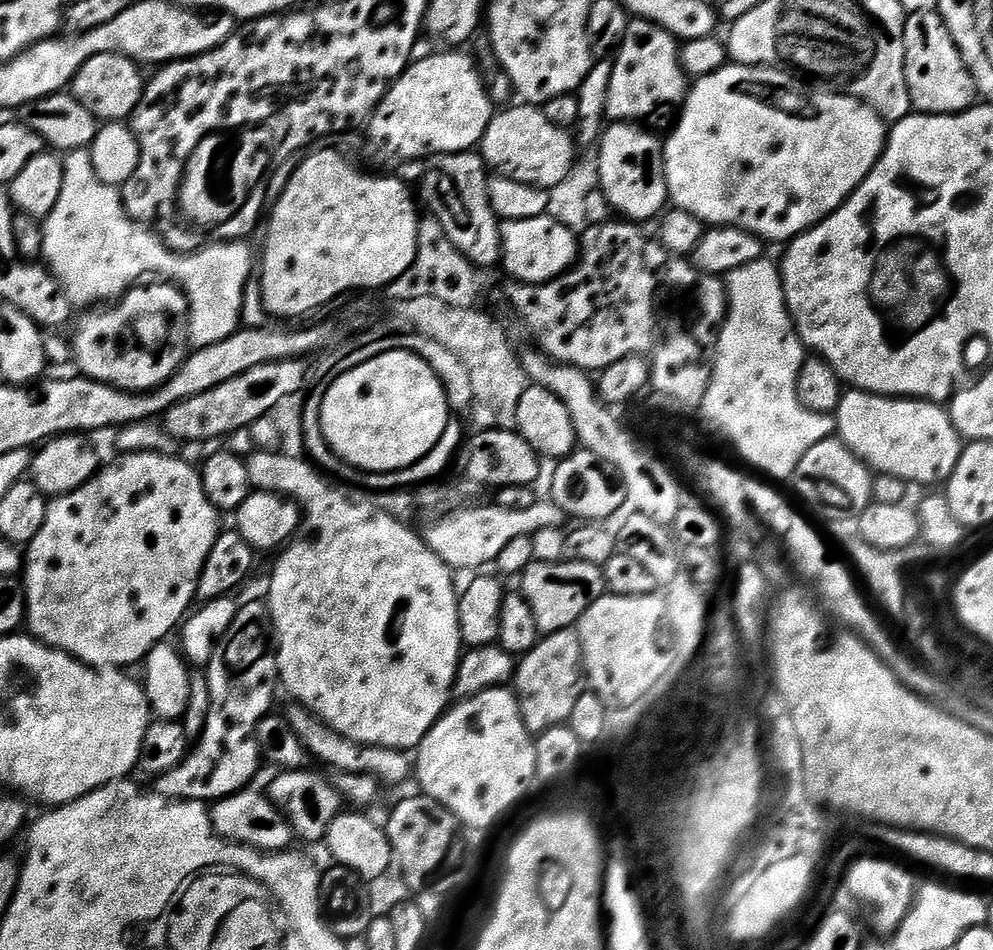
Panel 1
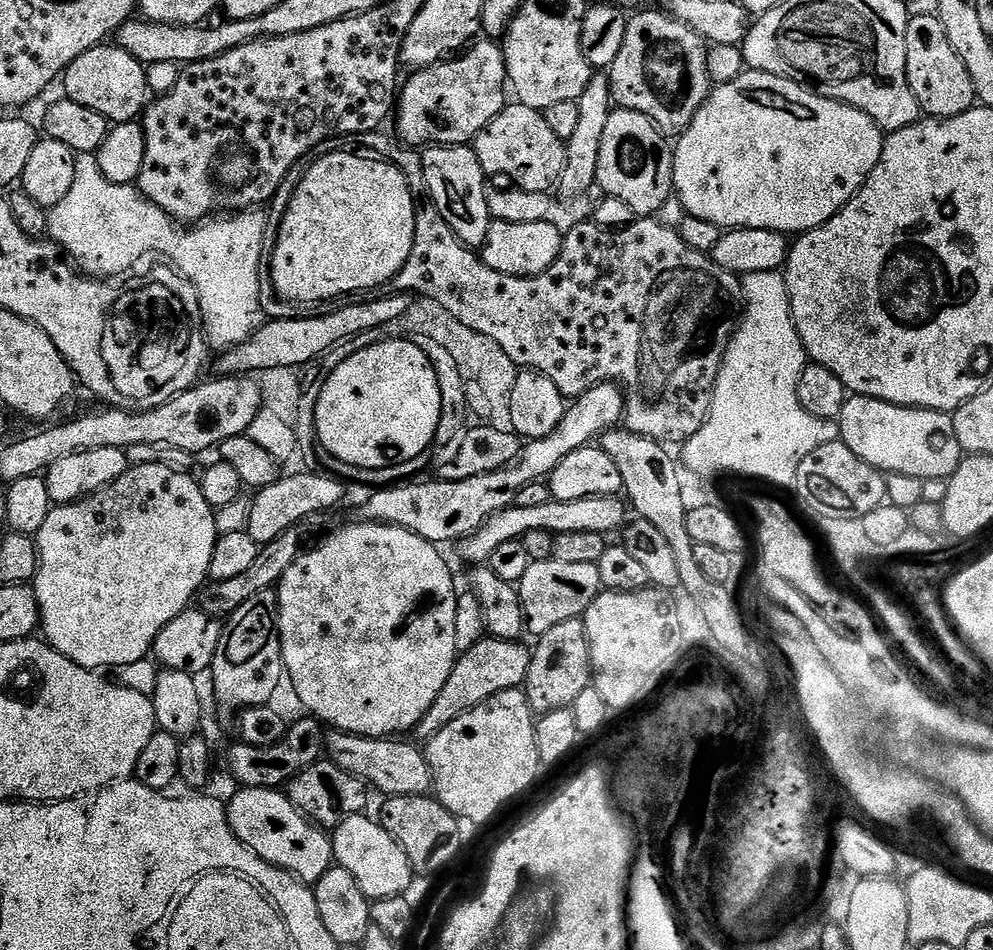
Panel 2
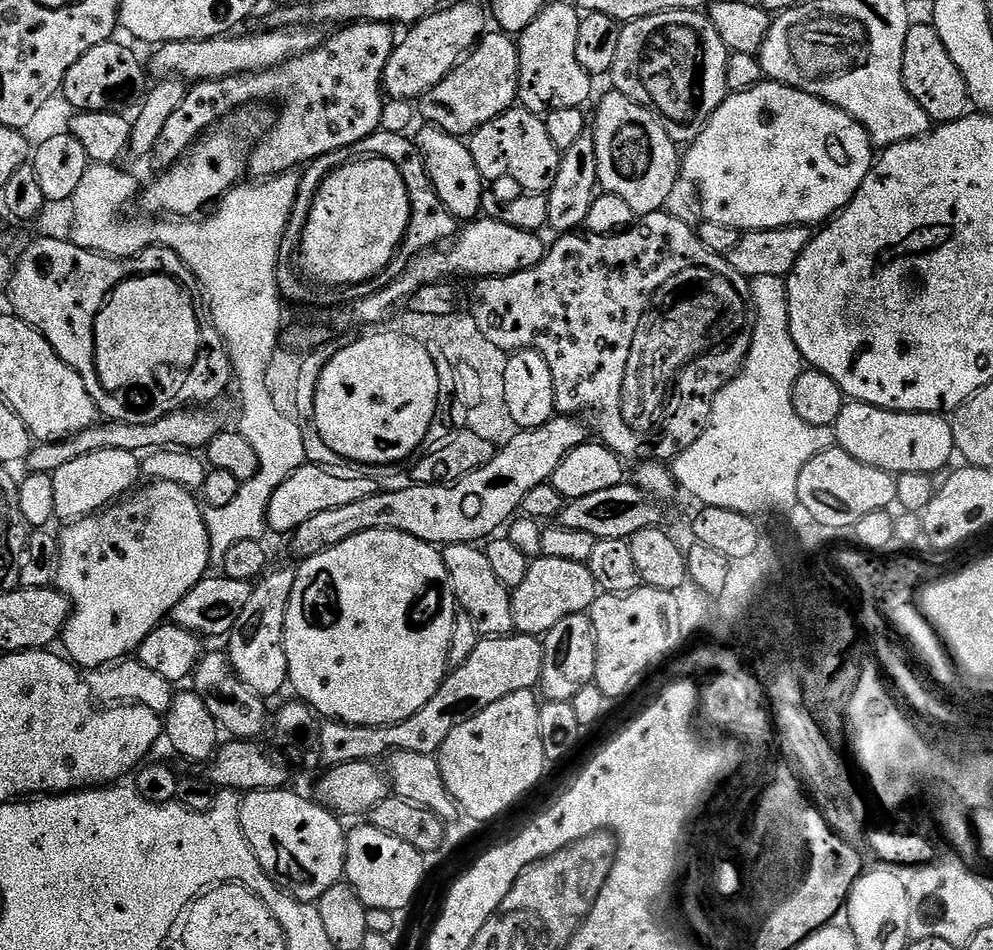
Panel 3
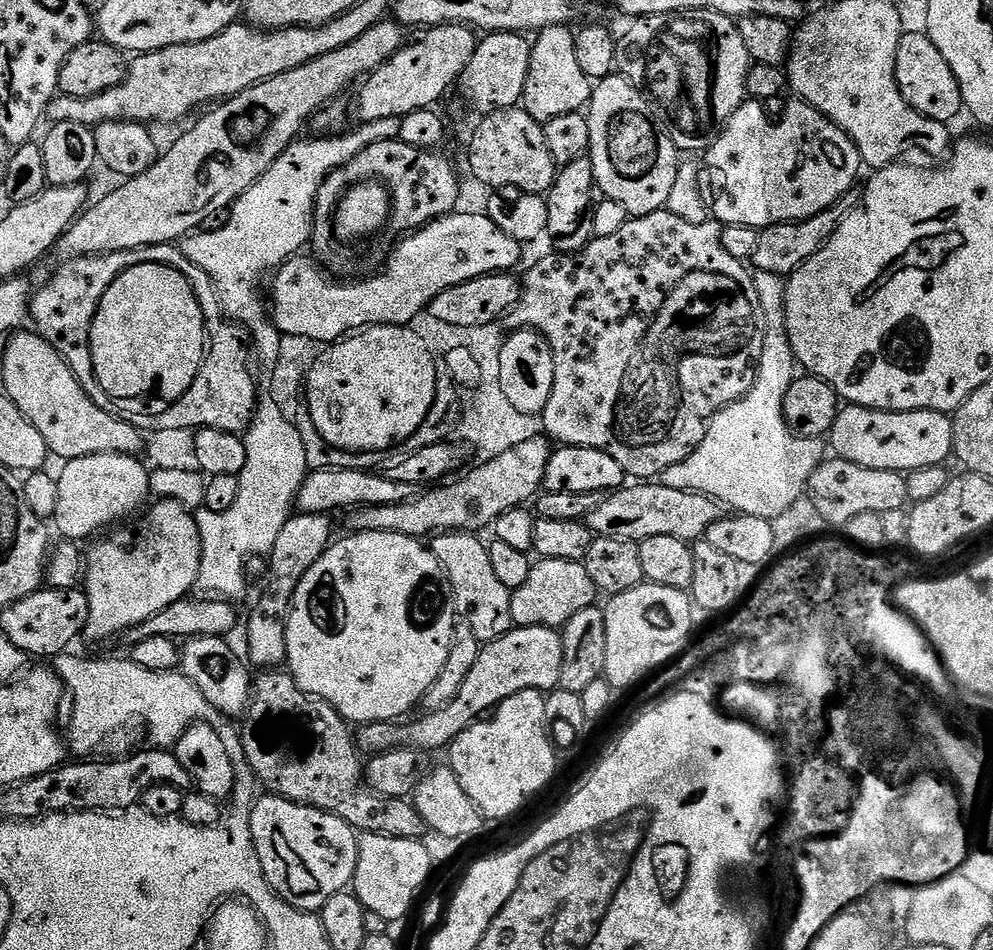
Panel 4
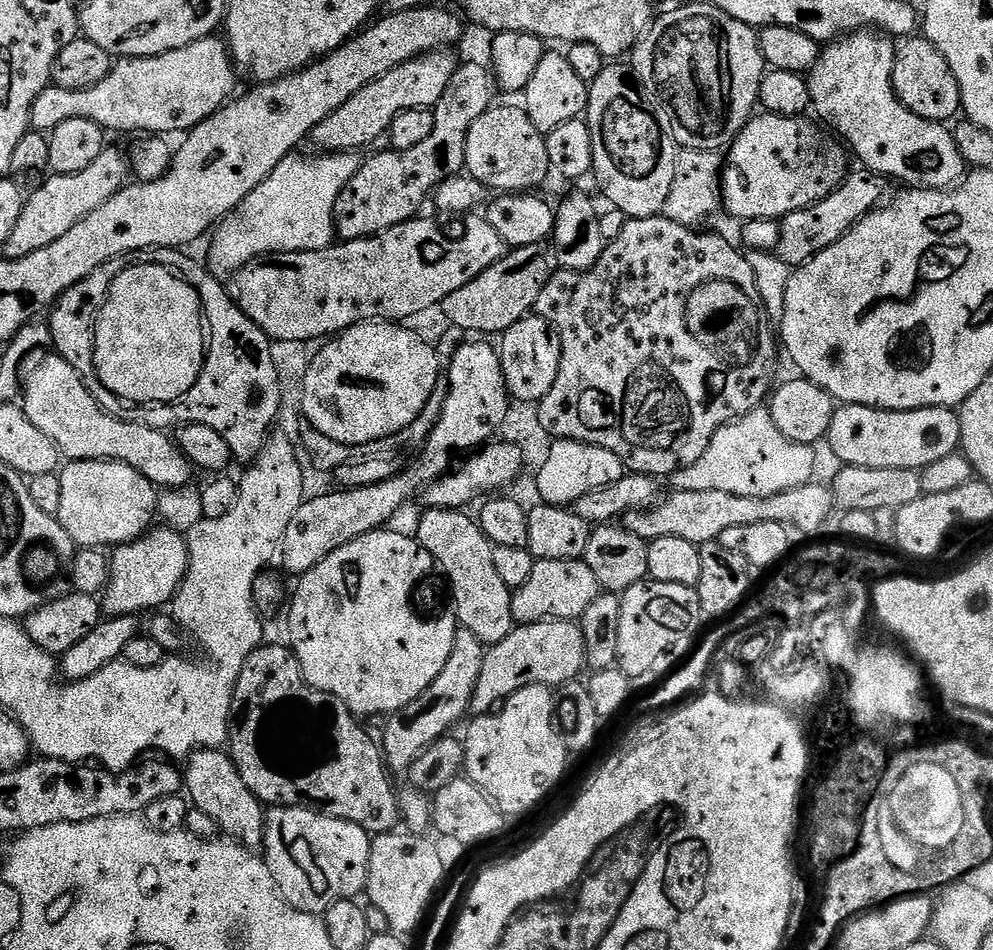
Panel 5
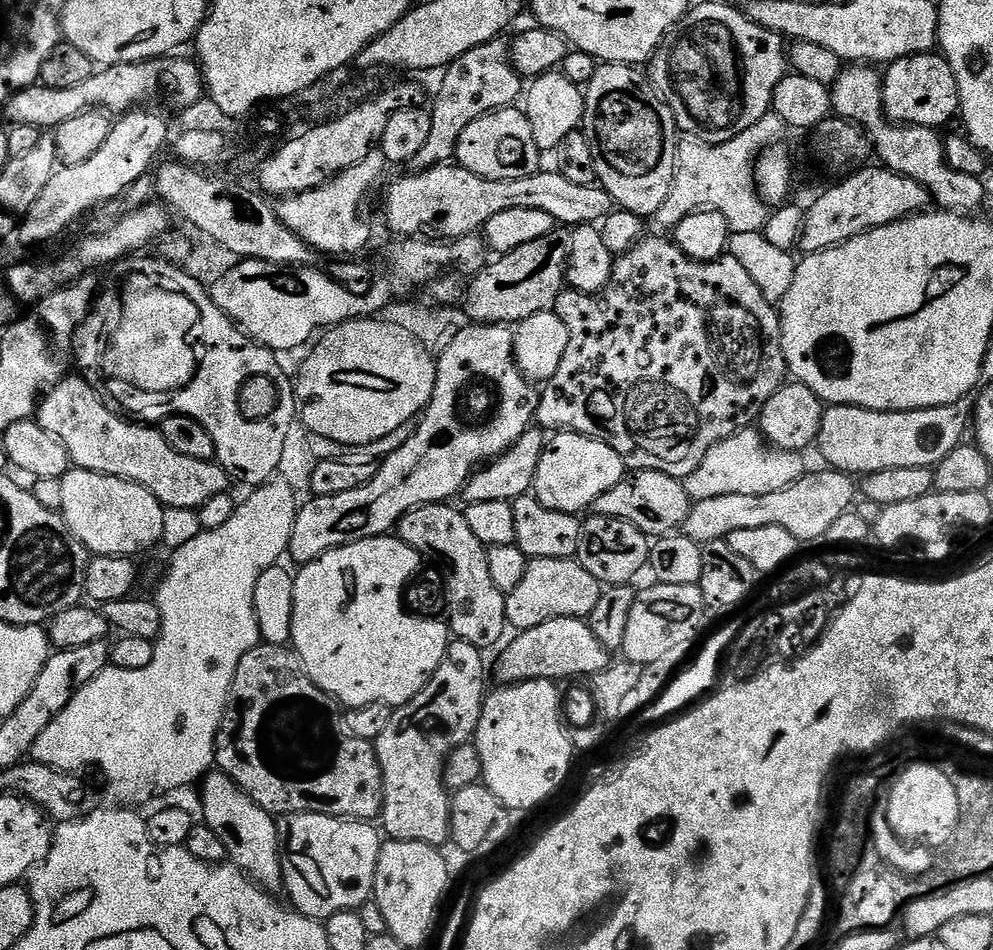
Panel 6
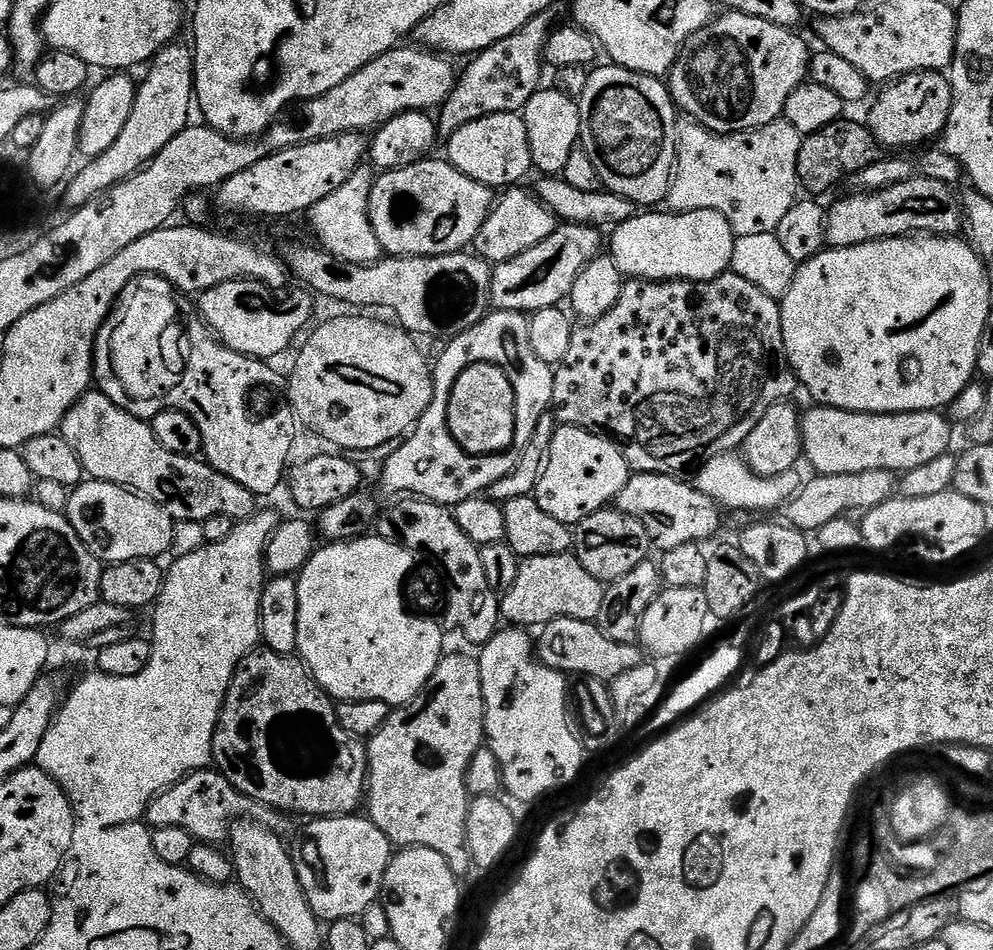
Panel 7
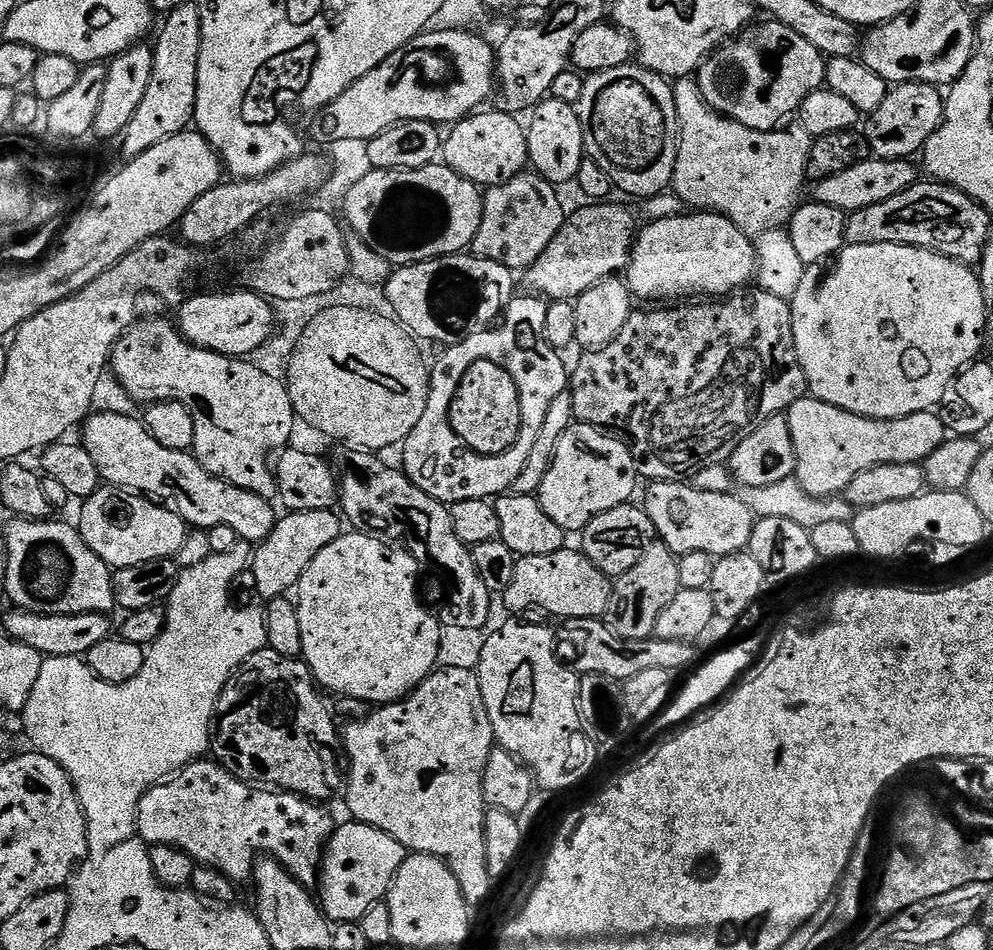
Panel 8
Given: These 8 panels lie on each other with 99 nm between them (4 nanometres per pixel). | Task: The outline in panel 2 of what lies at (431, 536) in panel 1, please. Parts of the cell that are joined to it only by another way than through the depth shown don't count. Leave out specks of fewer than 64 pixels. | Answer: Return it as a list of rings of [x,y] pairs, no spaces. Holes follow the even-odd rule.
[[[595,496],[594,498],[578,498],[574,502],[562,502],[550,499],[542,506],[518,506],[513,504],[510,508],[498,510],[487,522],[473,532],[471,536],[464,537],[462,547],[464,556],[469,560],[469,565],[487,565],[490,554],[494,549],[505,542],[523,540],[530,530],[546,530],[553,534],[574,534],[574,530],[590,530],[611,534],[625,523],[624,508],[626,504],[620,496]]]

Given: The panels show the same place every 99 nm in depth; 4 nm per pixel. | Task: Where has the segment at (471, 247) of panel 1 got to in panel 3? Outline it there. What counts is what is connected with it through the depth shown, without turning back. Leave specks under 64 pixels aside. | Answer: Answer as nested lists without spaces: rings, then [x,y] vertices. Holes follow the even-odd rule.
[[[424,126],[424,129],[414,136],[414,143],[424,155],[426,174],[430,182],[434,182],[434,190],[438,190],[438,198],[442,198],[446,210],[450,210],[450,214],[454,214],[460,222],[477,219],[484,206],[486,181],[478,166],[474,166],[472,151],[468,149],[467,143],[461,137],[451,136],[449,132],[431,126]]]

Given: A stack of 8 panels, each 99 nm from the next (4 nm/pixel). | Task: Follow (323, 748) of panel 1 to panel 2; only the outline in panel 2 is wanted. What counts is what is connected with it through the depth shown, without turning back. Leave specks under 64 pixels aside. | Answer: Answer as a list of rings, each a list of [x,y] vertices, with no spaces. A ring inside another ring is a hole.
[[[332,730],[326,736],[326,756],[334,766],[346,770],[346,774],[354,774],[365,785],[376,787],[381,797],[427,796],[433,791],[427,755],[404,740],[407,739],[350,736]]]

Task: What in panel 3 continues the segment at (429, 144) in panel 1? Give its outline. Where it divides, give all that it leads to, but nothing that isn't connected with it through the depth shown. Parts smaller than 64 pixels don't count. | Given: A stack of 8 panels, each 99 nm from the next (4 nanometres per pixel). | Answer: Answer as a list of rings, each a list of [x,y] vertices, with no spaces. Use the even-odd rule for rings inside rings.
[[[500,30],[489,31],[480,43],[461,60],[454,71],[442,78],[434,90],[418,101],[418,112],[433,128],[441,128],[451,136],[471,137],[486,122],[510,111],[520,94],[520,49],[511,35]]]

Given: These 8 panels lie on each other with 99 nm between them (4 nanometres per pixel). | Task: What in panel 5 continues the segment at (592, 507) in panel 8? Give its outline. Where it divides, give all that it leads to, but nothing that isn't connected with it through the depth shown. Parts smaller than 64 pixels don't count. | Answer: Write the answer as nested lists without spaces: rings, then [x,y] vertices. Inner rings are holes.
[[[558,440],[550,446],[546,462],[539,464],[535,472],[536,492],[543,503],[570,506],[582,498],[582,494],[590,494],[590,490],[602,490],[602,486],[618,482],[625,476],[626,469],[624,463],[610,454],[610,450],[577,440]]]

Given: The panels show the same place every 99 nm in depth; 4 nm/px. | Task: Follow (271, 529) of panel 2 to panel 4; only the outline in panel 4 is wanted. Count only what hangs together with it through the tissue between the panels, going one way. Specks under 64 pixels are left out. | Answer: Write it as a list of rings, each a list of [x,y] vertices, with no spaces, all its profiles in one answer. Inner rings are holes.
[[[318,469],[309,471],[300,492],[296,496],[296,508],[300,512],[318,512],[321,514],[336,514],[339,508],[352,510],[357,506],[394,506],[413,500],[418,489],[406,482],[394,482],[378,471],[362,469]]]

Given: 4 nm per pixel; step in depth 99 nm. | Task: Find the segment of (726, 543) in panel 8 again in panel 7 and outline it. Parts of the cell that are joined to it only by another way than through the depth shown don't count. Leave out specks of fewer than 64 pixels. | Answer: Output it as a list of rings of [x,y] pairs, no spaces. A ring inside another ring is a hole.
[[[637,472],[629,475],[626,486],[622,486],[622,490],[616,495],[614,501],[616,511],[630,514],[630,518],[638,518],[638,522],[642,522],[642,526],[646,526],[646,534],[650,534],[653,545],[660,552],[674,550],[674,546],[700,544],[705,542],[704,540],[710,539],[720,528],[720,515],[722,515],[720,505],[715,504],[710,498],[706,498],[706,494],[702,494],[702,490],[698,490],[695,483],[688,481],[687,484],[684,480],[687,479],[663,476],[653,472]]]

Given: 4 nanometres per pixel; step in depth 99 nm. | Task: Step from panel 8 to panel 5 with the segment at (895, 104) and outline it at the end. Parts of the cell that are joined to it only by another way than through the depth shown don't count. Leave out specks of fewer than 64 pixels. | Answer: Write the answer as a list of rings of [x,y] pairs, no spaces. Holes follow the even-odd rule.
[[[916,34],[899,41],[892,85],[896,97],[914,114],[927,120],[948,122],[955,112],[961,111],[958,78],[954,78],[954,70],[950,70],[950,62],[942,58],[938,46],[934,46],[923,35]]]

